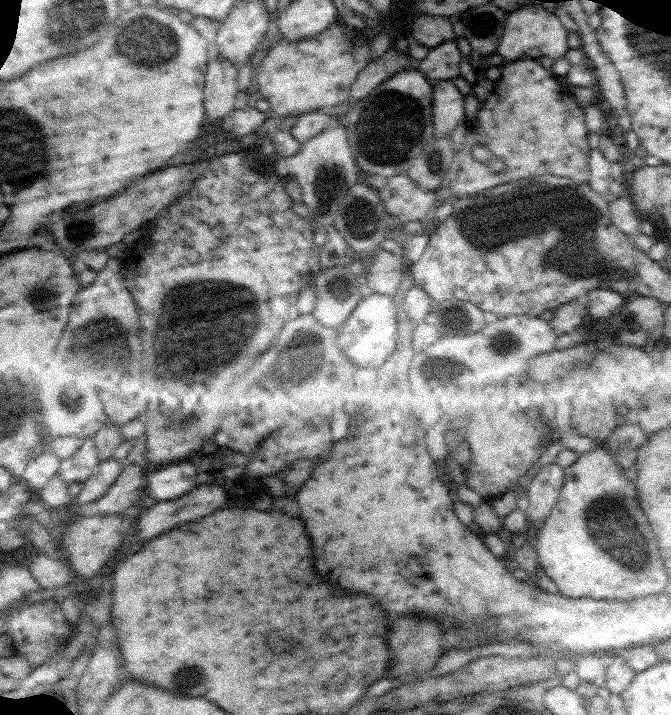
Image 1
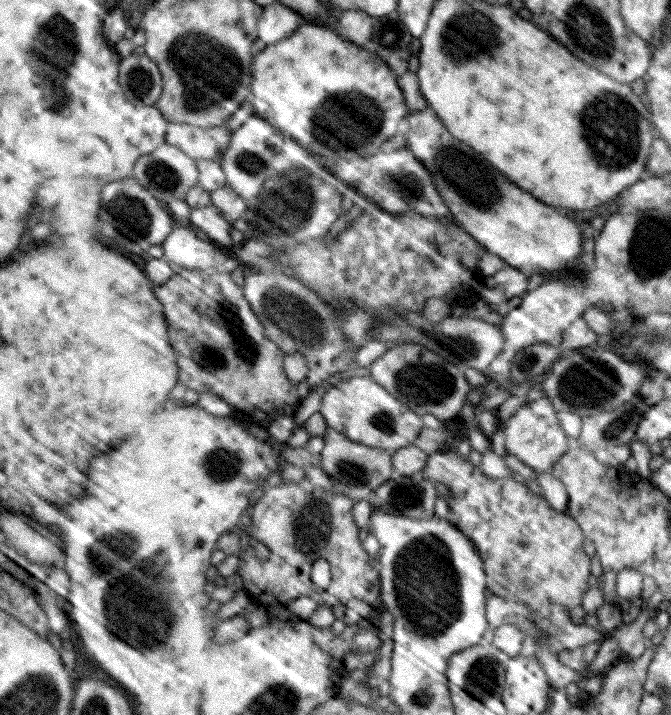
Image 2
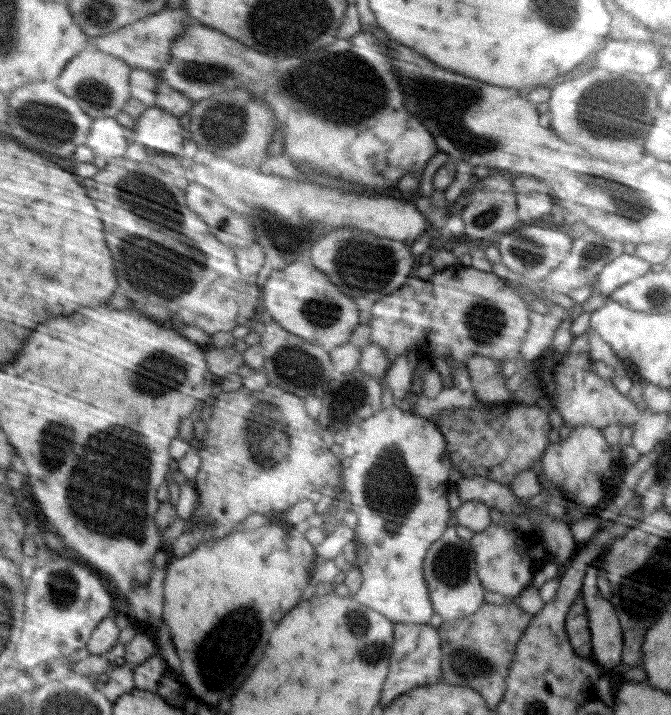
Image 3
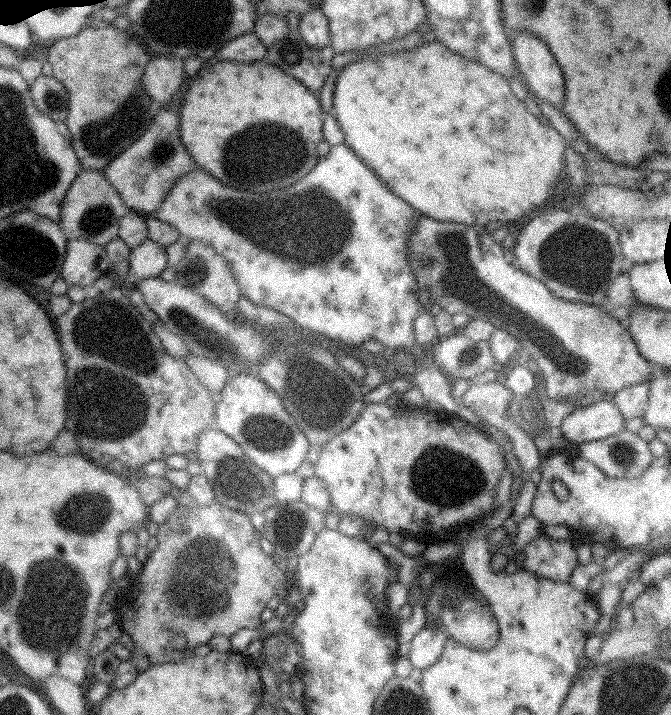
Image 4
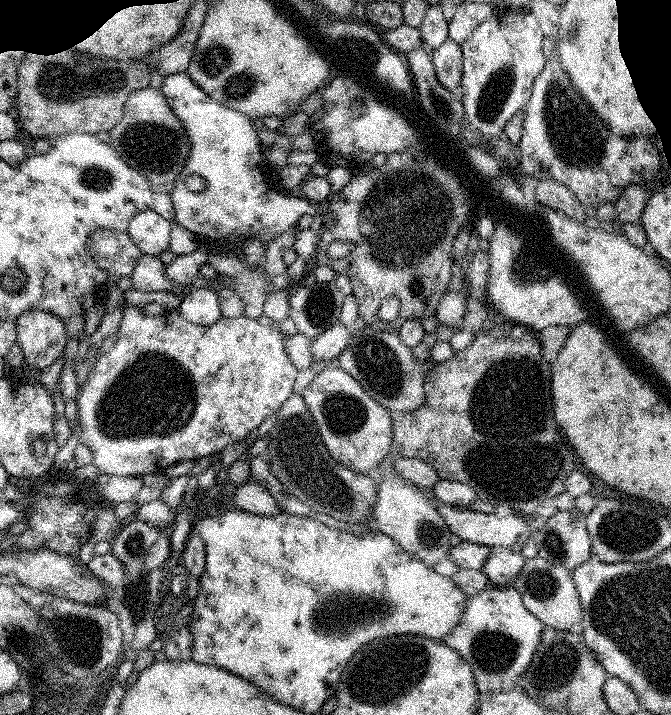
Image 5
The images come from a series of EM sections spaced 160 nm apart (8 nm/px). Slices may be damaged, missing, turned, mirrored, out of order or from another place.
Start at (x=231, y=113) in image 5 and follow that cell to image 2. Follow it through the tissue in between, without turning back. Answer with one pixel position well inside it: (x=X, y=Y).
(x=432, y=580)

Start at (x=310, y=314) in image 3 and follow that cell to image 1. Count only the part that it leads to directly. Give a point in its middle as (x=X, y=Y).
(x=369, y=337)

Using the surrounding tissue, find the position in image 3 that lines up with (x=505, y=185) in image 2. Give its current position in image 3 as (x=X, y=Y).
(x=446, y=75)

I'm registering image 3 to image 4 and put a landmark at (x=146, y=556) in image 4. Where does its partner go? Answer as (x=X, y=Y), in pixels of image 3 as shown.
(x=193, y=429)

